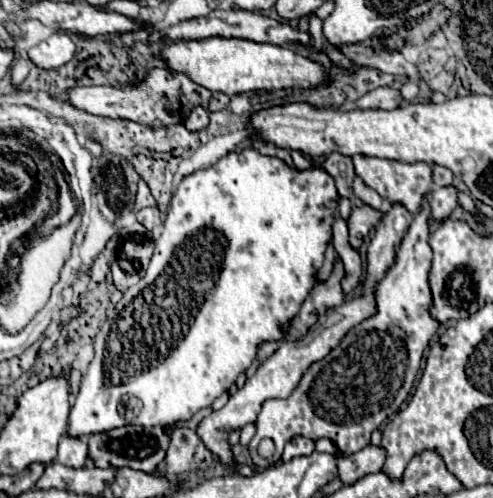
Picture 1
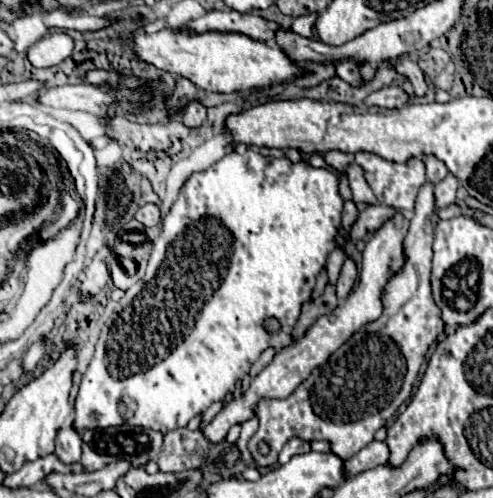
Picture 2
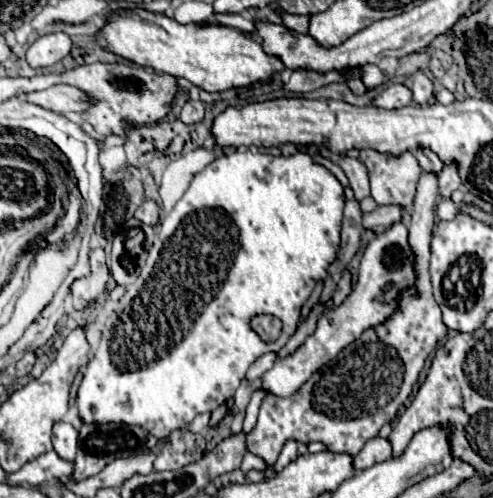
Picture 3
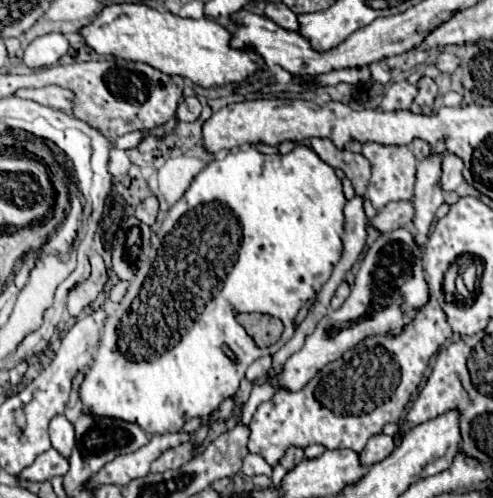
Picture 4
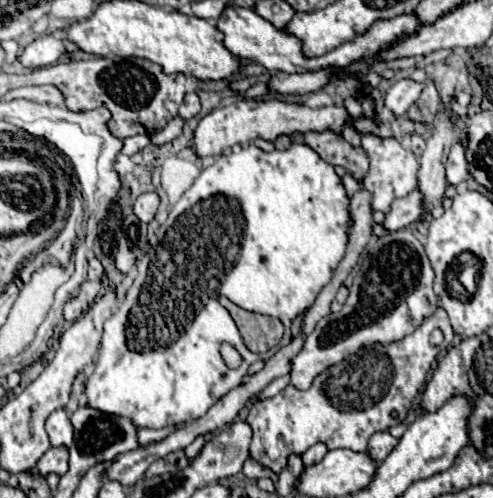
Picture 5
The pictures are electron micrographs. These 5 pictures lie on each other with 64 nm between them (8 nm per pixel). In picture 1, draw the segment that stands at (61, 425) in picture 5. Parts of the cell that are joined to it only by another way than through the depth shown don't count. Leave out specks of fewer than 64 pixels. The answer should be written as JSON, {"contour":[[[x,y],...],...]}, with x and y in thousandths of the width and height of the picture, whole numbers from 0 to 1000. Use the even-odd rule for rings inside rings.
{"contour":[[[138,871],[126,876],[114,924],[142,940],[170,940],[178,920],[178,888],[170,880],[142,880]]]}

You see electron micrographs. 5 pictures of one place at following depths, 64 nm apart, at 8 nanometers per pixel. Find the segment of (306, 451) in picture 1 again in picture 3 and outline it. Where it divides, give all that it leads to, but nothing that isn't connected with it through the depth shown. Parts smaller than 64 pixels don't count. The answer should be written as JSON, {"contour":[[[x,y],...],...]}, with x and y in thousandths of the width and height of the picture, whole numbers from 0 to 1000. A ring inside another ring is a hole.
{"contour":[[[600,884],[580,888],[576,900],[572,900],[572,908],[568,908],[568,916],[564,916],[564,924],[560,924],[560,932],[556,932],[560,948],[564,948],[568,940],[576,940],[584,928],[592,928],[600,916],[613,916],[613,912],[621,912],[621,908],[625,908],[625,900],[621,900],[613,888],[600,888]]]}

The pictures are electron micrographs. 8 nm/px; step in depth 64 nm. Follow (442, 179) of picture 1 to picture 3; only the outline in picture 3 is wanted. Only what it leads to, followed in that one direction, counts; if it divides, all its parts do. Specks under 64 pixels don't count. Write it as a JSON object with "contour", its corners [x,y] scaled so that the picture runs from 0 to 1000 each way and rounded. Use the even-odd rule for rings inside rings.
{"contour":[[[852,297],[852,301],[844,301],[840,313],[848,317],[848,325],[852,325],[852,333],[856,333],[860,345],[892,349],[897,337],[901,337],[901,325],[897,325],[876,301],[868,301],[868,297]]]}

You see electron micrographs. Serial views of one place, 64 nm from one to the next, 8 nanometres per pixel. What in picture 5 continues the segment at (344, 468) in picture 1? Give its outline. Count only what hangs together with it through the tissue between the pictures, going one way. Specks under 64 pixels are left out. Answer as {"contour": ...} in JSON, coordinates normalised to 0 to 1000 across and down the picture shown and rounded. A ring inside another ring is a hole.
{"contour":[[[767,867],[746,888],[746,912],[751,912],[751,920],[759,928],[771,928],[771,924],[779,924],[795,908],[795,900],[803,892],[807,892],[807,884],[795,880],[787,867]]]}

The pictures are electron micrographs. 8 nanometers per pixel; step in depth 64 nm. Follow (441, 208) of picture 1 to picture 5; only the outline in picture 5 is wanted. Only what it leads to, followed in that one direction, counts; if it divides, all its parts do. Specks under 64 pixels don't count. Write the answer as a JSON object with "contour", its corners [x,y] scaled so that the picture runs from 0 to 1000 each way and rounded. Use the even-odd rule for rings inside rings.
{"contour":[[[921,289],[913,297],[909,309],[909,325],[905,325],[905,369],[909,373],[929,373],[949,357],[949,341],[945,341],[945,313],[941,313],[941,293],[937,289]]]}

